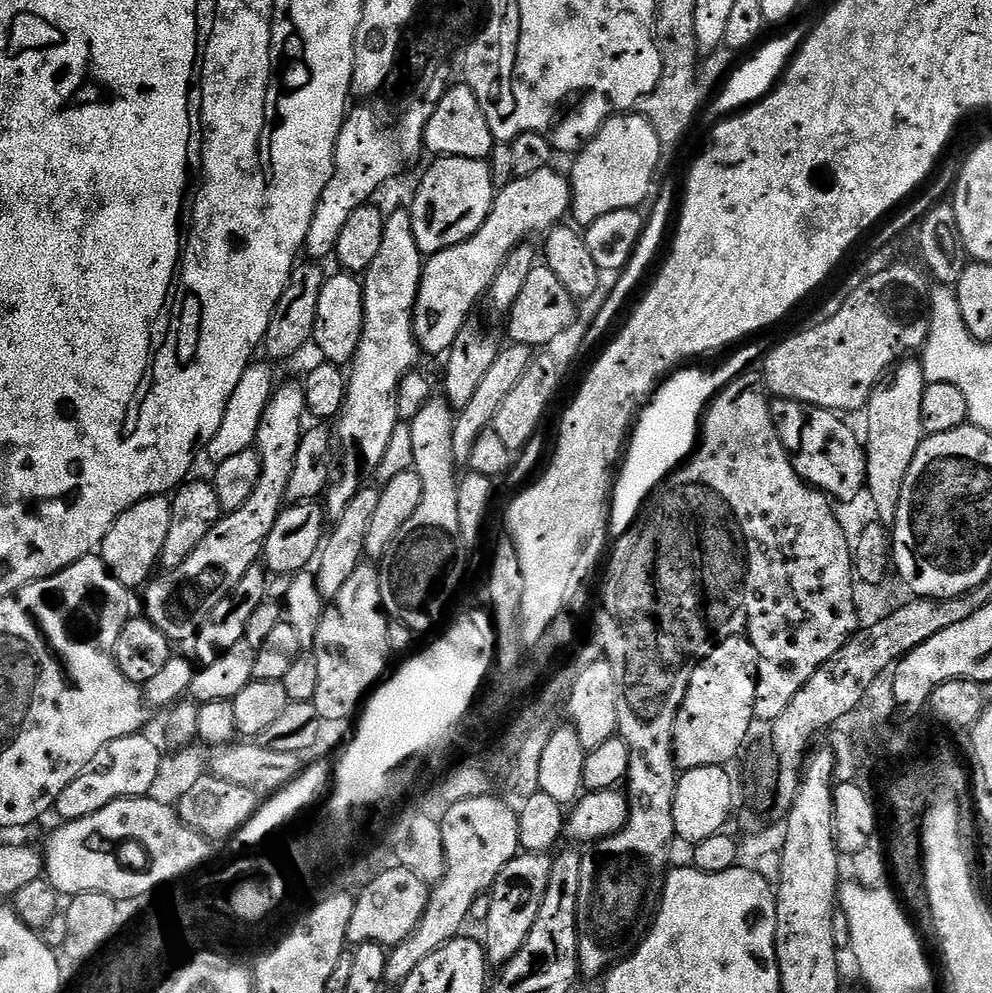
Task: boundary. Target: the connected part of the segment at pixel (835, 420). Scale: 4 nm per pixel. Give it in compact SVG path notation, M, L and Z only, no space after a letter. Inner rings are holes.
M773 399L770 404L772 421L778 438L800 475L800 479L827 494L833 501L852 500L866 488L866 458L864 444L856 432L829 408L803 404L797 400Z

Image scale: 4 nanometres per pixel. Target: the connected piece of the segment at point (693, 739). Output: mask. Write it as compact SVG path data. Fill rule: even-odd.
M732 636L728 640L723 640L722 643L713 650L709 656L703 657L700 663L697 664L694 674L688 683L686 690L686 698L682 702L682 706L678 710L678 718L674 722L674 742L672 743L672 753L676 759L677 769L687 770L689 768L701 768L702 766L721 766L731 765L731 760L740 752L740 747L748 740L748 731L752 728L752 720L756 716L756 682L760 679L760 656L754 650L754 646L744 636Z

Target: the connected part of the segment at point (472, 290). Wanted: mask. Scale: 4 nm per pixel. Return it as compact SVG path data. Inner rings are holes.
M555 167L538 170L538 174L517 176L510 182L510 186L499 189L492 197L492 209L482 222L482 226L466 242L458 242L458 246L450 246L441 252L431 253L424 261L424 273L420 279L418 298L414 306L414 334L420 343L421 353L443 357L452 347L454 338L469 323L476 303L487 297L488 290L495 280L495 276L502 270L503 263L510 253L522 243L531 241L532 236L543 237L552 228L559 225L569 215L572 206L572 186L567 175L559 176Z

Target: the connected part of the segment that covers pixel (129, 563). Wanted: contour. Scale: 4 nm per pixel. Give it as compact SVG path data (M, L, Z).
M167 495L151 496L126 510L110 526L103 544L98 552L118 582L129 590L143 589L152 579L160 563L162 546L166 542L166 534L170 534L170 518L172 517L172 502Z

